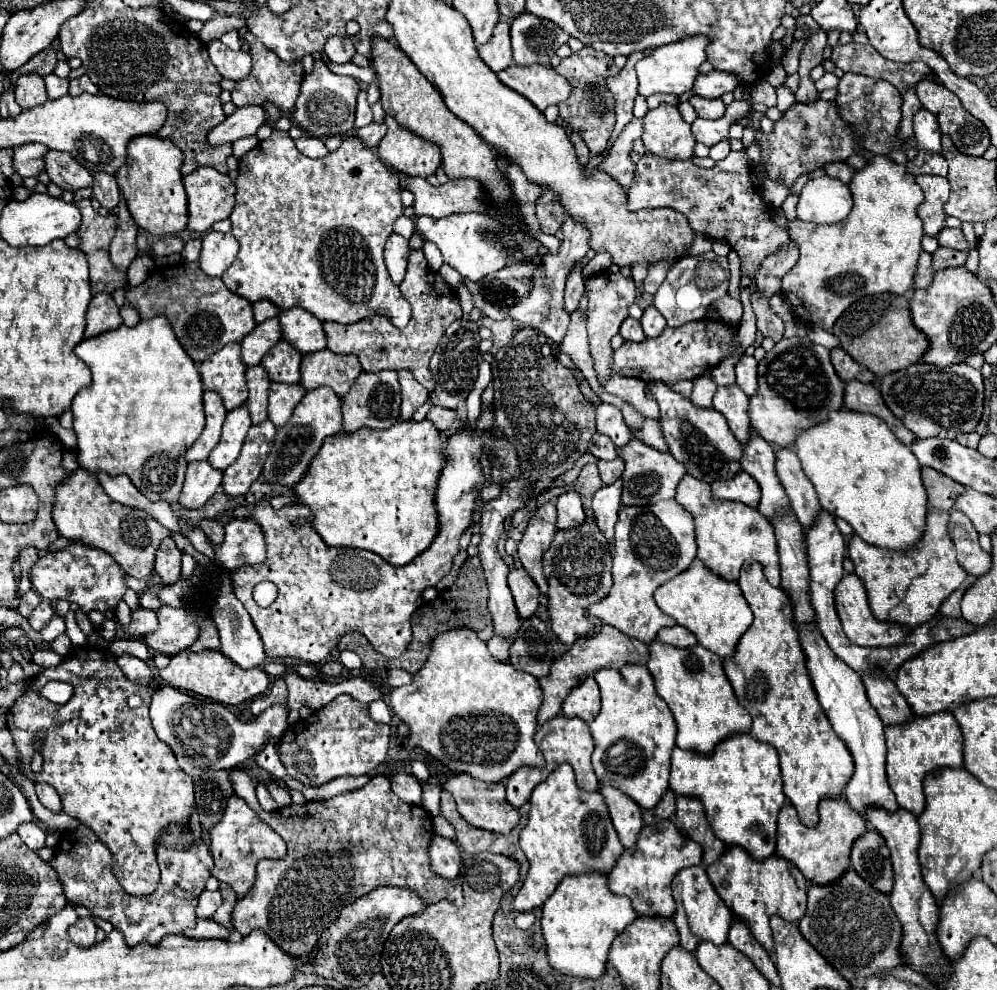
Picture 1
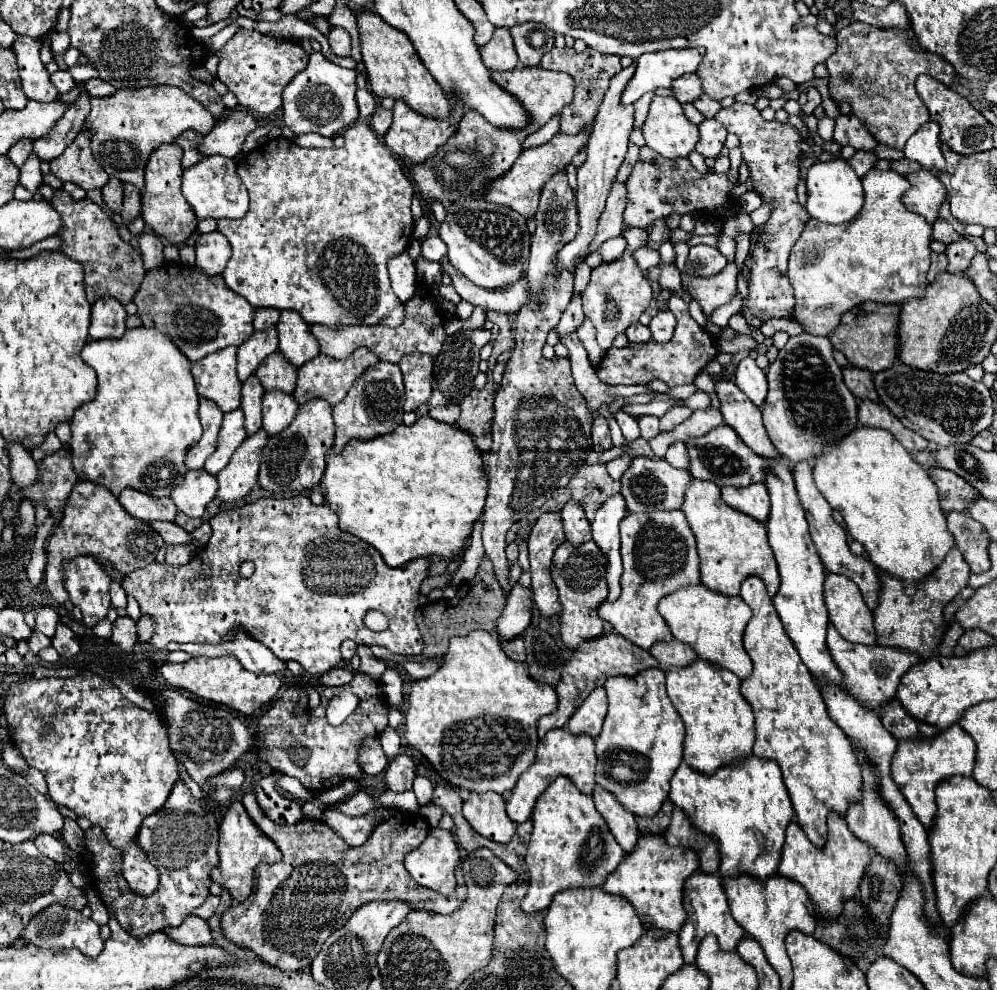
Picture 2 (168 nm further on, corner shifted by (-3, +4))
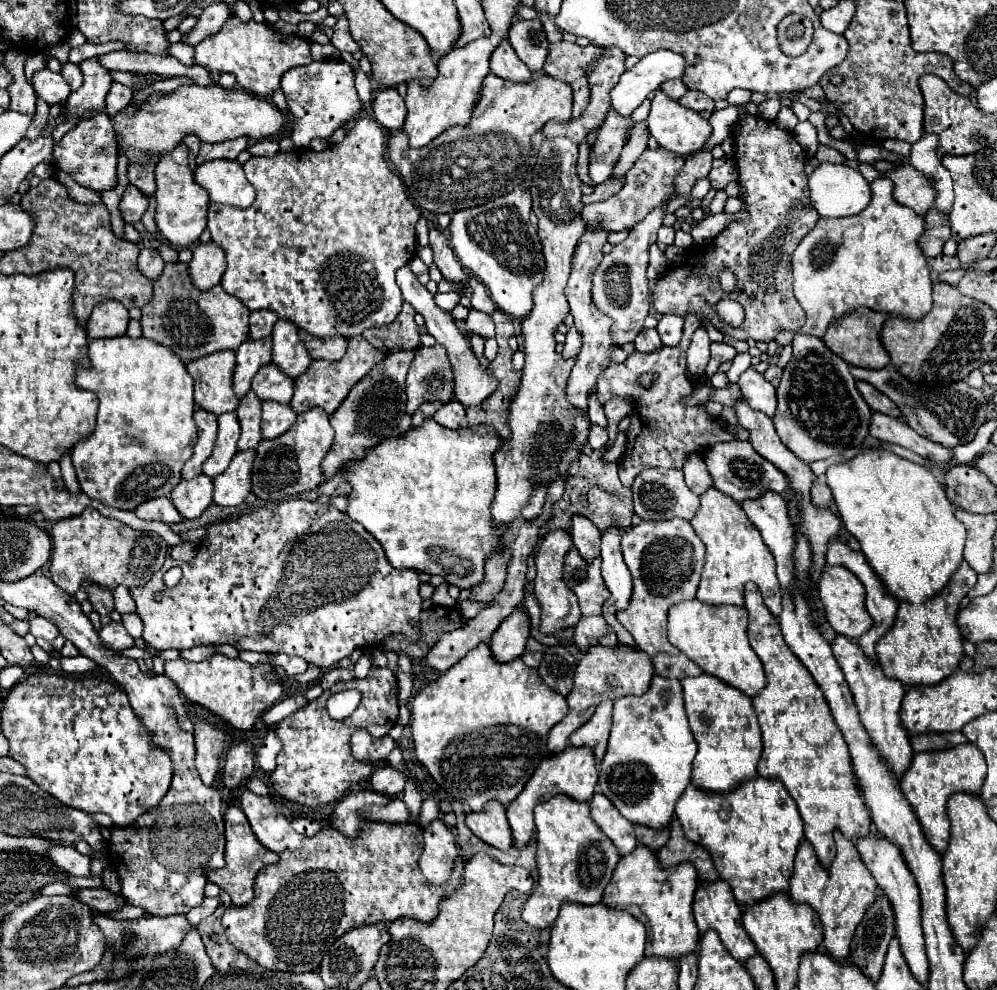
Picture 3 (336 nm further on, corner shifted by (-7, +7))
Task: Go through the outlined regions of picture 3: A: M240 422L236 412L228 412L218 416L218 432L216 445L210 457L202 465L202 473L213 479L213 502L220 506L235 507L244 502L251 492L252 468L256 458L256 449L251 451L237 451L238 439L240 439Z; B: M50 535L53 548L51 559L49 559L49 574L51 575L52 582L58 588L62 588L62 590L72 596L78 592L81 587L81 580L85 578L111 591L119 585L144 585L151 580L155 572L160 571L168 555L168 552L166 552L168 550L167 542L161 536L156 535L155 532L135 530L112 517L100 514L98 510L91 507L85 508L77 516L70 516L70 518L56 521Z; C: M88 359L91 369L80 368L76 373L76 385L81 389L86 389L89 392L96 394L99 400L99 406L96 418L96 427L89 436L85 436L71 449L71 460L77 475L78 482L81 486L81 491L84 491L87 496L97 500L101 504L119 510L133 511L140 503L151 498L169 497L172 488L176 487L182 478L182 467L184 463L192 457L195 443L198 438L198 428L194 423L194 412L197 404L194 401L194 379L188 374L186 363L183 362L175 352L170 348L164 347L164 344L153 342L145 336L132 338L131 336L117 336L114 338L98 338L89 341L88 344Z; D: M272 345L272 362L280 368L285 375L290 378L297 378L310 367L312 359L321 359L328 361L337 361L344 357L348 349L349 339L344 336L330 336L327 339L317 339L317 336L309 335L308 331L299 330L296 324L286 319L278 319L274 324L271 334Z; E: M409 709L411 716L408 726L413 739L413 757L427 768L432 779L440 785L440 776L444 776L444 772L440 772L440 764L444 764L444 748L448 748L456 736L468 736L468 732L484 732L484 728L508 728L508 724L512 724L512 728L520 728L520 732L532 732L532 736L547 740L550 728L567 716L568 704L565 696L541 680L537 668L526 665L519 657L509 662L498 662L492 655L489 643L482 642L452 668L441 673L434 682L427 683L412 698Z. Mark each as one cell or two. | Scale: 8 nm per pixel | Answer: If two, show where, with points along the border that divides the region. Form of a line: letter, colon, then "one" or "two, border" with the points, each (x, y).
A: two, border (236, 450), (227, 466), (213, 479)
B: one
C: one
D: two, border (300, 330), (297, 333), (299, 338), (312, 358)
E: one

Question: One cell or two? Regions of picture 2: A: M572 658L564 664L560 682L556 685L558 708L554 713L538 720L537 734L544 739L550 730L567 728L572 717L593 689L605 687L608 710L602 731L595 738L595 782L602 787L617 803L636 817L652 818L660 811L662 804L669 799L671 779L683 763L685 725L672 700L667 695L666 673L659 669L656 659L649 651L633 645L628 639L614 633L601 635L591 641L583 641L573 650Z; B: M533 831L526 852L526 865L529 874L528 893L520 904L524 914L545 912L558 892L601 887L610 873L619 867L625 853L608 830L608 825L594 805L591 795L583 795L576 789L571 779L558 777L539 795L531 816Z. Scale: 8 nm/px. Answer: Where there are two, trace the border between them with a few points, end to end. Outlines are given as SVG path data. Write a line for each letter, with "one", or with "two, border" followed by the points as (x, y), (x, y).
A: two, border (657, 667), (642, 670), (634, 677), (611, 676), (604, 685)
B: one

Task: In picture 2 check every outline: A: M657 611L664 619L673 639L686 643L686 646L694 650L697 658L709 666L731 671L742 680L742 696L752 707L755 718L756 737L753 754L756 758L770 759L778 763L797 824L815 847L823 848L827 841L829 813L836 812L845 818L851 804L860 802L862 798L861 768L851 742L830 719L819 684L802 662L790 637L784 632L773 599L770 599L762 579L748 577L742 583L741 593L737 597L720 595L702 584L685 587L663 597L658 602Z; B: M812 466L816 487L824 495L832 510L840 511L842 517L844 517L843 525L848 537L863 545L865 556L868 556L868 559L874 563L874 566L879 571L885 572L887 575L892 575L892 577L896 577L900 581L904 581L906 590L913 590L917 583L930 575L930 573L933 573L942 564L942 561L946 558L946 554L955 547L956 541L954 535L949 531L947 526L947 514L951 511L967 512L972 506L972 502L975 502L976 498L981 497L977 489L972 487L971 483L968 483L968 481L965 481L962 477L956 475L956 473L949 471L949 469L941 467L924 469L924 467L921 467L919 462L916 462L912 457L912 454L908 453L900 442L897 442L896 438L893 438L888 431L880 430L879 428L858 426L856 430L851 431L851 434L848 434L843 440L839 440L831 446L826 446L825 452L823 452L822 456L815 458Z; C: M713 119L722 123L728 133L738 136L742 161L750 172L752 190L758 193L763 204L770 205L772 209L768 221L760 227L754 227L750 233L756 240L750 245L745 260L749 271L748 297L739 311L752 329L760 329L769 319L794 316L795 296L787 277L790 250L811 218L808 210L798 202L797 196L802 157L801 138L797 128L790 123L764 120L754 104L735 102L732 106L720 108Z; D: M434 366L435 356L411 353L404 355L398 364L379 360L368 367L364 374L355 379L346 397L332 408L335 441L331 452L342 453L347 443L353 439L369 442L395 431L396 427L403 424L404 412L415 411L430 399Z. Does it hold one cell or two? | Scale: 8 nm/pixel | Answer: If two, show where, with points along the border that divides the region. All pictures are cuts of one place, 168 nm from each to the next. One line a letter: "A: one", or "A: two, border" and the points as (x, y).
A: two, border (739, 595), (751, 611), (743, 630), (742, 643), (751, 660), (752, 671), (742, 680)
B: two, border (927, 469), (928, 476), (935, 484), (939, 505), (946, 514)
C: one
D: two, border (398, 364), (404, 385), (402, 408), (405, 411)

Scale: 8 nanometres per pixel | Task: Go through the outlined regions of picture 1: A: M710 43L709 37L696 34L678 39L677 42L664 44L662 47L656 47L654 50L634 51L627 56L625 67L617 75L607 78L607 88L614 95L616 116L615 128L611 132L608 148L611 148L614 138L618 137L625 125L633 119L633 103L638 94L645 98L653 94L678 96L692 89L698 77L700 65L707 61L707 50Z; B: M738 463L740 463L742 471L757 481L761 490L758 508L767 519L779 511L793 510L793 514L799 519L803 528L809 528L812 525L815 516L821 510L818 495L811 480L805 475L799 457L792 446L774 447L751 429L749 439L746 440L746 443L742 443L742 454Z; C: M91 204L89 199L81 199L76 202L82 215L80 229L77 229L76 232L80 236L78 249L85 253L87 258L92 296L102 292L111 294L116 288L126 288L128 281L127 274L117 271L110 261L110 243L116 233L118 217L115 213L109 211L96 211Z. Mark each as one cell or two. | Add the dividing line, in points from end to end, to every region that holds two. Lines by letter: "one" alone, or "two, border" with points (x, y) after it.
A: two, border (653, 50), (651, 54), (644, 56), (635, 64), (634, 69), (638, 80), (638, 93)
B: two, border (775, 447), (773, 449), (775, 458), (774, 470), (788, 498), (790, 509)
C: one

